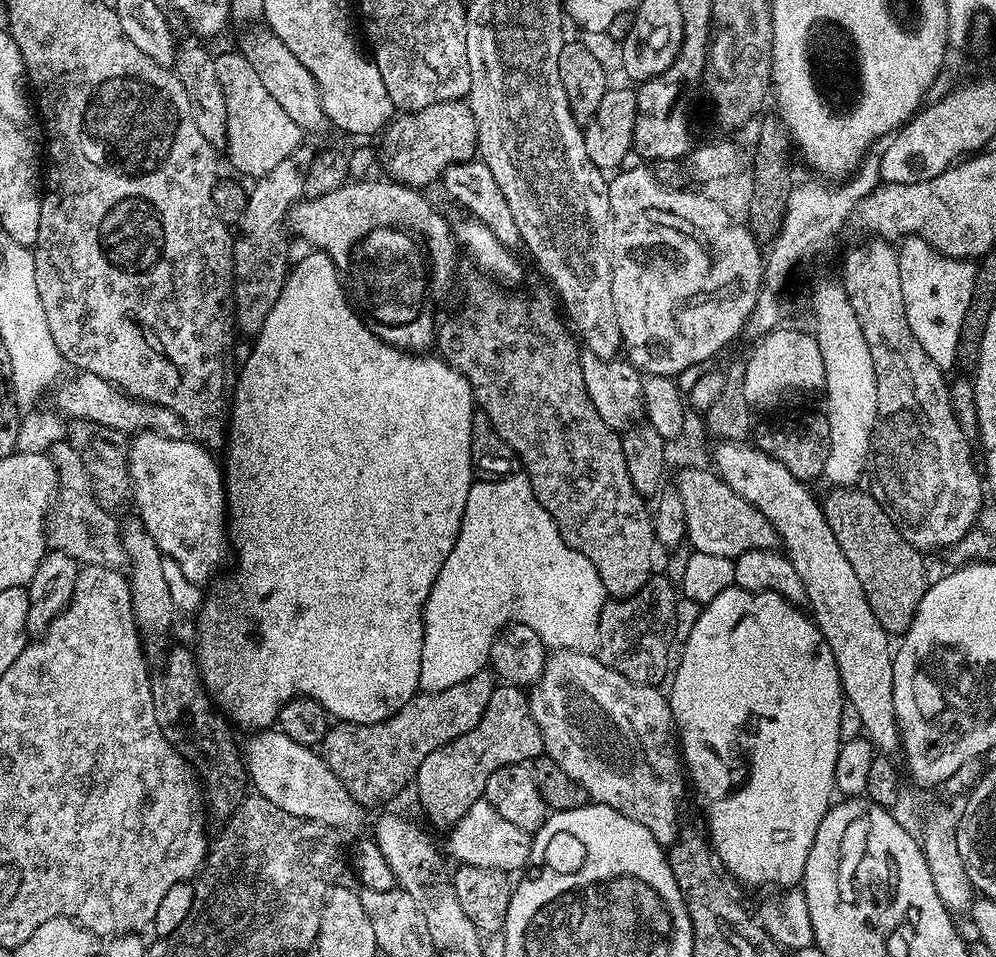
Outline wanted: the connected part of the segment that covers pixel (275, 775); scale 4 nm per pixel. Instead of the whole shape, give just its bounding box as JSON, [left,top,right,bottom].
[242,730,365,830]

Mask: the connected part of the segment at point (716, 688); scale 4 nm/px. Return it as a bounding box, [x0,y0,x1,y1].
[668,586,842,890]

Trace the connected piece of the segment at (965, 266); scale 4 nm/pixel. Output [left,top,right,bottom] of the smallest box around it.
[899,238,976,370]

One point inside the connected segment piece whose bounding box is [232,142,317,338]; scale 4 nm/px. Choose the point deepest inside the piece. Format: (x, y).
(260, 265)

